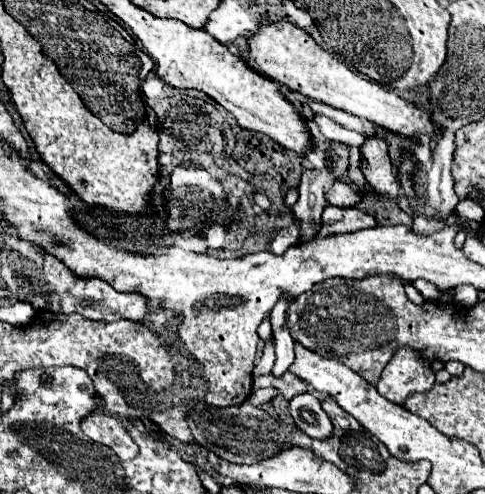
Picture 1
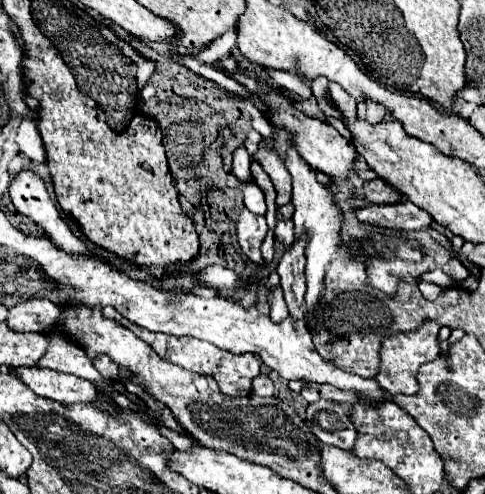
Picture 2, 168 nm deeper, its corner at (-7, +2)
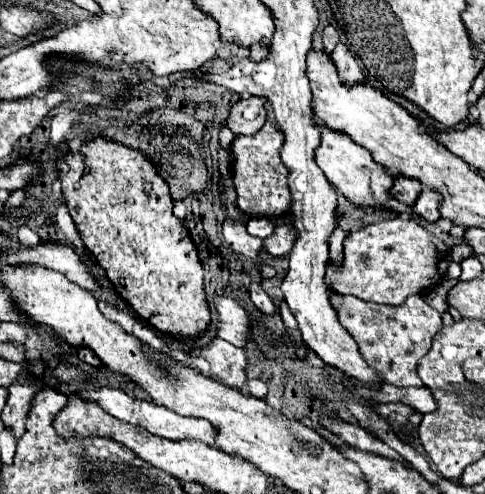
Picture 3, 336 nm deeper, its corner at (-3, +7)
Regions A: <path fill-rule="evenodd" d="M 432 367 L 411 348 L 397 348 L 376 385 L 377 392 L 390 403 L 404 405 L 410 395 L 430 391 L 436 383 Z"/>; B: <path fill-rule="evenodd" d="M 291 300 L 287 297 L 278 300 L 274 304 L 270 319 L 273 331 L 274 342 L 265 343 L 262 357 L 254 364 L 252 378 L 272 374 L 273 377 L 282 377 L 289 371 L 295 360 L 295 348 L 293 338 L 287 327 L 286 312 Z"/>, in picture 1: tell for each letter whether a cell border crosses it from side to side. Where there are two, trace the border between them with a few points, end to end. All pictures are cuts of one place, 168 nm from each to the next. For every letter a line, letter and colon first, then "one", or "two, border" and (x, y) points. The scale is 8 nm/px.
A: one
B: two, border (273, 343), (275, 358), (271, 367), (272, 373)

